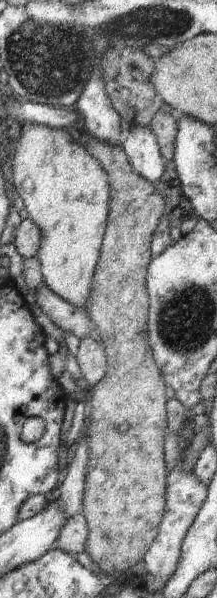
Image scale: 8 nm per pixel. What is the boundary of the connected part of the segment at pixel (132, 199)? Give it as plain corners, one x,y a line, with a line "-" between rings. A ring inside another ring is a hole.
82,130
81,141
85,144
85,149
104,167
111,187
106,232
91,281
89,301
85,305
86,314
96,327
93,331
94,336
102,343
107,356
107,373
93,386
93,391
87,399
86,440
89,457
81,513
87,520
89,528
84,551
105,575
113,575
143,561
143,557
157,537
159,531
157,525
163,521
166,508
168,469
163,458
163,445
168,434
166,411
168,399
165,394
166,383
155,363
146,329
150,306
147,295
147,268
152,258
150,245
160,217
164,216
165,203
153,182
141,177
131,167
121,143
111,147
88,135
85,130

